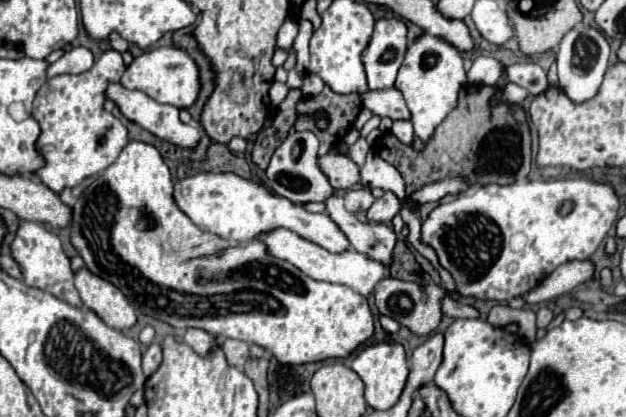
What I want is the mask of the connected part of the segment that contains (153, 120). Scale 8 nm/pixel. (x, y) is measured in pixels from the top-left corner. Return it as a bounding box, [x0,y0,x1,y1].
[106,82,202,148]

